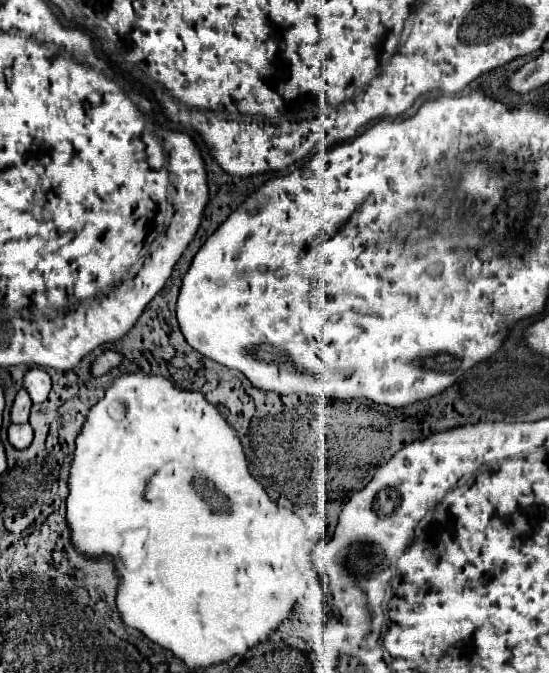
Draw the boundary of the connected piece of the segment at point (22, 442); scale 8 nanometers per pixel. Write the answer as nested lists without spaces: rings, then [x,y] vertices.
[[[28,422],[26,424],[10,424],[10,428],[8,428],[8,440],[16,448],[30,446],[32,438],[34,438],[34,432],[32,432],[32,426]]]

